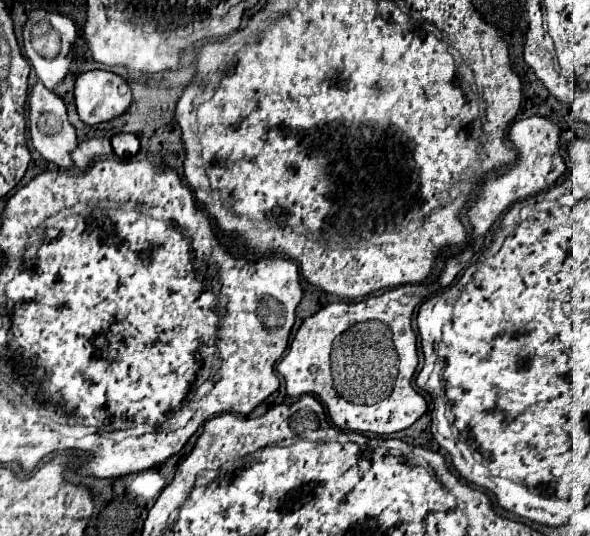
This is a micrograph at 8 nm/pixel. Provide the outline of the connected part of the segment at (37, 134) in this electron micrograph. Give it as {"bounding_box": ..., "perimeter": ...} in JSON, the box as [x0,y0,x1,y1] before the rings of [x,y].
{"bounding_box":[28,82,76,168],"perimeter":[[[36,82],[30,96],[28,96],[28,108],[30,108],[30,136],[32,136],[32,146],[50,162],[62,166],[62,168],[72,168],[72,158],[70,152],[76,148],[76,132],[72,124],[68,122],[66,116],[66,106],[64,102],[48,90],[42,82]]]}

